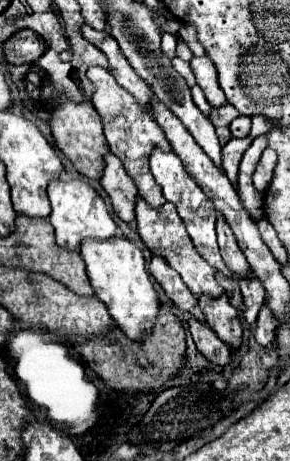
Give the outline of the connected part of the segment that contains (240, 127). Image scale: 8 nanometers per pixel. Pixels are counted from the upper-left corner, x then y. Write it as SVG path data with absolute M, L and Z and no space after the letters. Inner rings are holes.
M241 115L241 117L237 117L231 125L229 125L229 129L231 129L231 135L233 137L249 137L249 131L251 131L251 123L249 123L249 117L245 117L245 115Z

